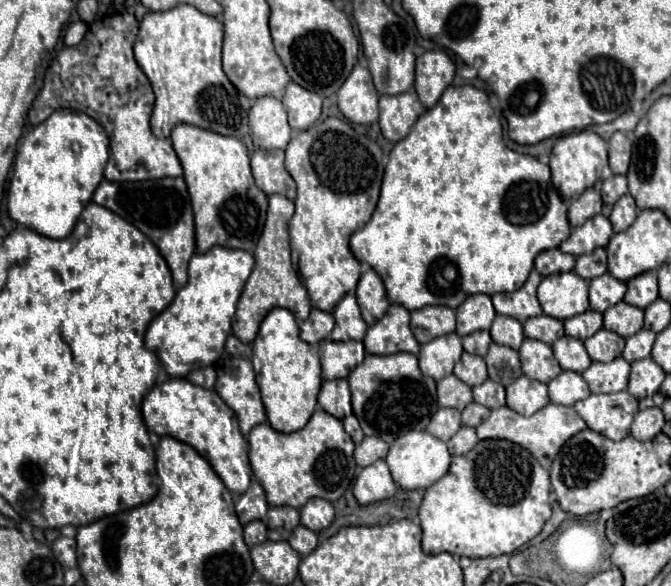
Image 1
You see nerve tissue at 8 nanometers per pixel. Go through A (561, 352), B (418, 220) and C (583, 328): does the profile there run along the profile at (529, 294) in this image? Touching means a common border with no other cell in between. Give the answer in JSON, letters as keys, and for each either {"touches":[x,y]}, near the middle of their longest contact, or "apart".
{"A":"apart","B":{"touches":[518,288]},"C":"apart"}

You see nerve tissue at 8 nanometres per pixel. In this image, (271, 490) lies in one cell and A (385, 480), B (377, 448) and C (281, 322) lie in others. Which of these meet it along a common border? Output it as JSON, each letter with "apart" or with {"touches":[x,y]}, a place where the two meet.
{"A":{"touches":[354,477]},"B":{"touches":[354,458]},"C":{"touches":[294,430]}}

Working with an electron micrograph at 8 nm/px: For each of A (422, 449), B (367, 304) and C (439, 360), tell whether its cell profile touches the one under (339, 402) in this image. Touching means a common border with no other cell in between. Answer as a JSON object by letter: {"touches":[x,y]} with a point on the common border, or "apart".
{"A":"apart","B":"apart","C":"apart"}

